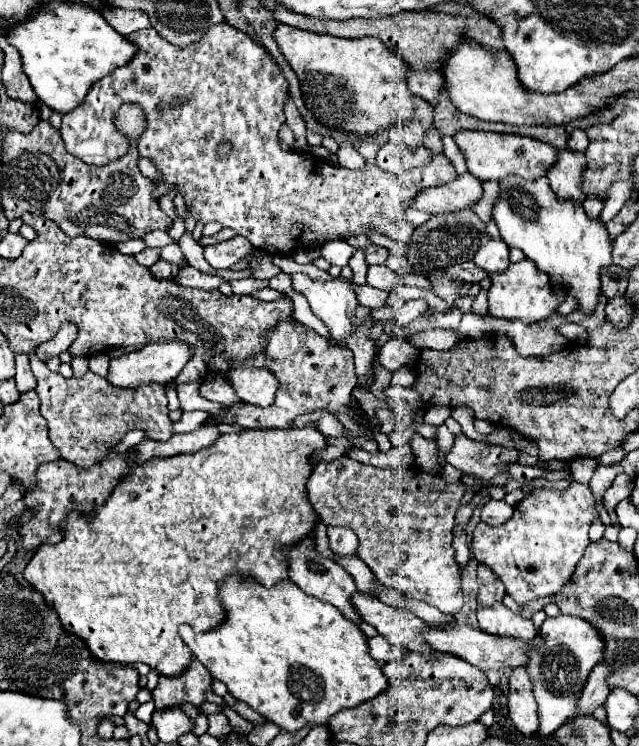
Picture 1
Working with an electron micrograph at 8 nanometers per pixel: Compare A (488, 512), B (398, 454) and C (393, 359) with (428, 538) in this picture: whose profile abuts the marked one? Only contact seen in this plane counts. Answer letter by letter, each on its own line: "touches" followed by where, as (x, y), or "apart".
A: apart
B: touches (378, 466)
C: apart

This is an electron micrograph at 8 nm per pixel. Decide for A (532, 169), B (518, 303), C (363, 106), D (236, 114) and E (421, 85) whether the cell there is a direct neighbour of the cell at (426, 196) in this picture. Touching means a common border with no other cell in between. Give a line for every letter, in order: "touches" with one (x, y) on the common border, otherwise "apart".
A: touches (475, 176)
B: apart
C: apart
D: touches (431, 187)
E: apart

